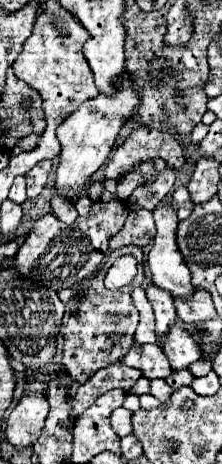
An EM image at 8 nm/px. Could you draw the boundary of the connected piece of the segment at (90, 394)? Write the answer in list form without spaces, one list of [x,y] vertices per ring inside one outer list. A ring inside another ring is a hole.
[[[116,362],[108,368],[102,368],[100,372],[94,372],[80,388],[74,398],[74,408],[72,408],[72,418],[80,416],[84,408],[88,408],[98,396],[112,388],[122,388],[128,390],[134,386],[134,382],[140,378],[140,372],[136,368],[128,368],[124,362]]]

